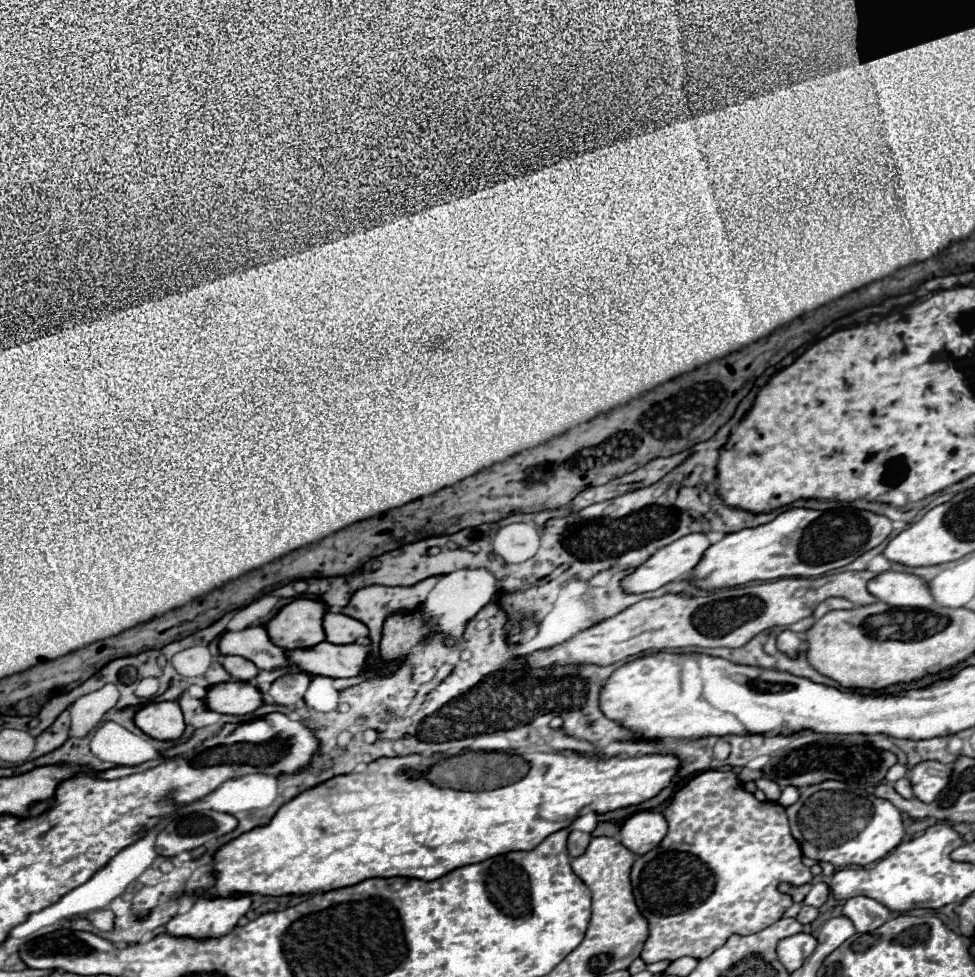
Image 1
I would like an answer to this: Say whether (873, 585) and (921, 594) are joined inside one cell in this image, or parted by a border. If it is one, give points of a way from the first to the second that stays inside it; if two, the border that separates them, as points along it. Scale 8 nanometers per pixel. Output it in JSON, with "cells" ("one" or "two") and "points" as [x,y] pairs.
{"cells":"one","points":[[888,580]]}

